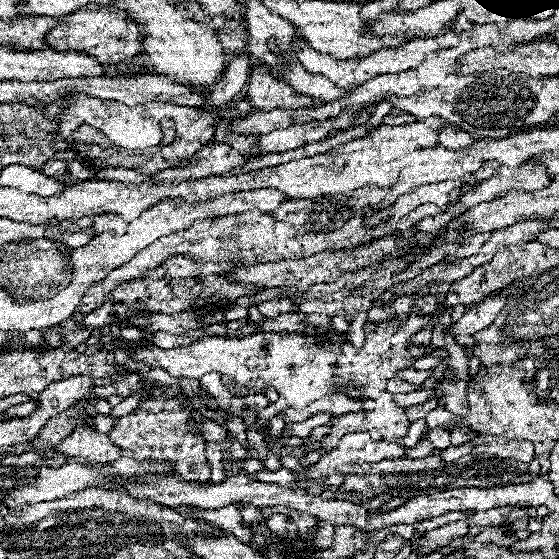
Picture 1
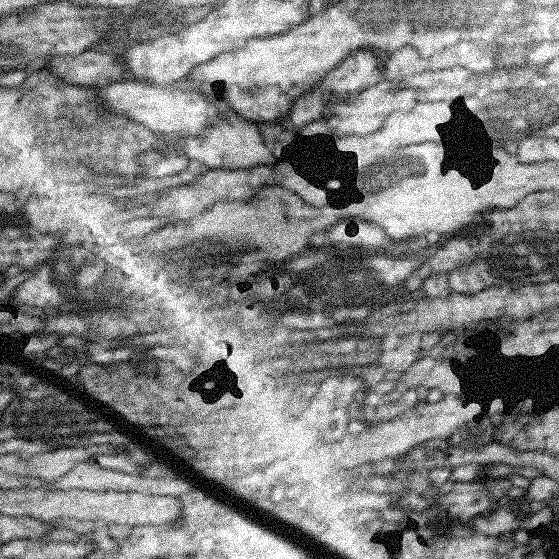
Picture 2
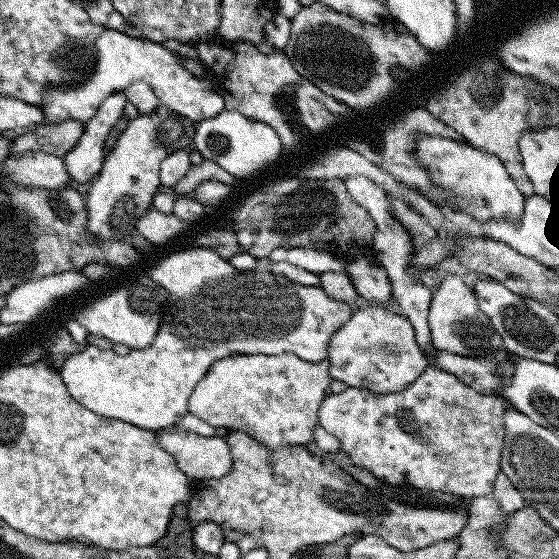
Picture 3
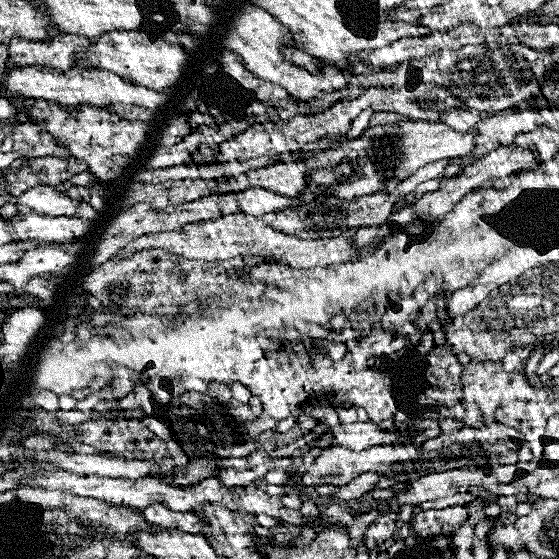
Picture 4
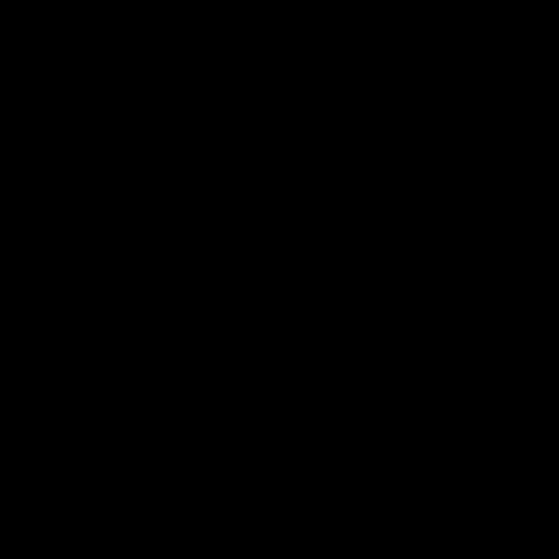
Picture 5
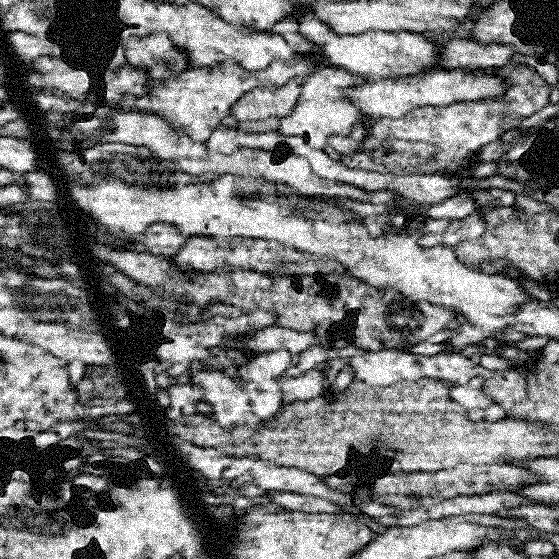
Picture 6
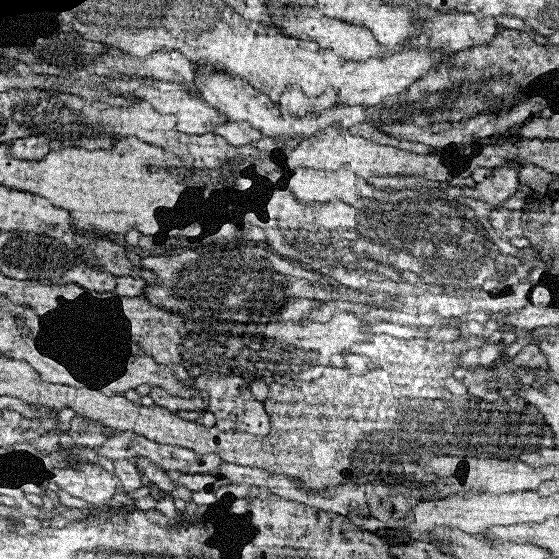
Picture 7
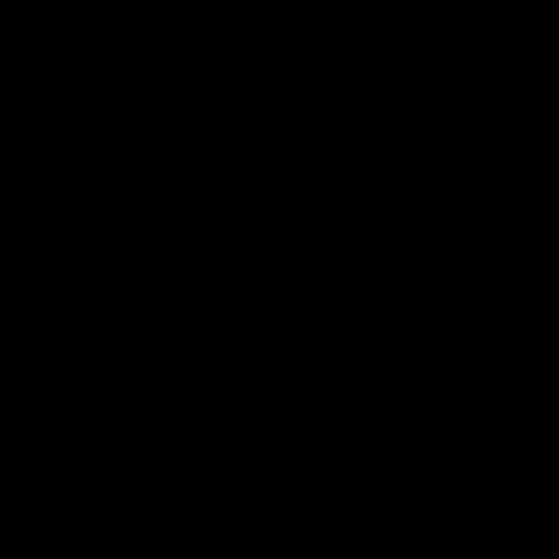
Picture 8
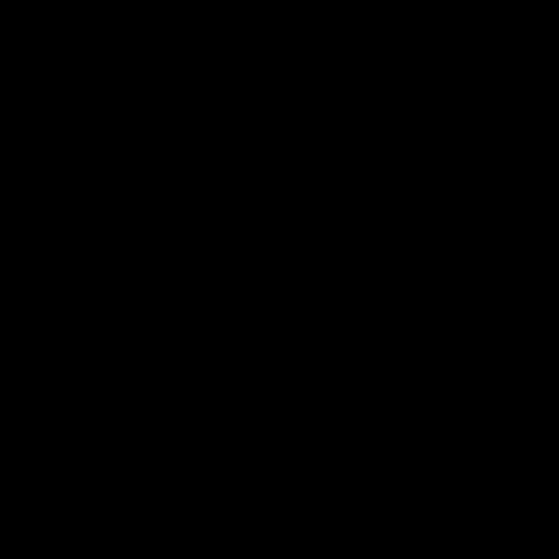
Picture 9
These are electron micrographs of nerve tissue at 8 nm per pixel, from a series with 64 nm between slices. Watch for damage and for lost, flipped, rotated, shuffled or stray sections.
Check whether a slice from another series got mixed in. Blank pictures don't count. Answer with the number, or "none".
3

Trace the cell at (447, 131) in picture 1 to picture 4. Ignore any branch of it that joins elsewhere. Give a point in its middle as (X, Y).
(460, 120)

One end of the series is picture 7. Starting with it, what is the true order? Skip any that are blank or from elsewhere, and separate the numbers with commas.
7, 2, 6, 4, 1

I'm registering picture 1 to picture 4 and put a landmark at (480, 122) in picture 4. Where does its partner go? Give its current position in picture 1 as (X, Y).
(482, 148)

